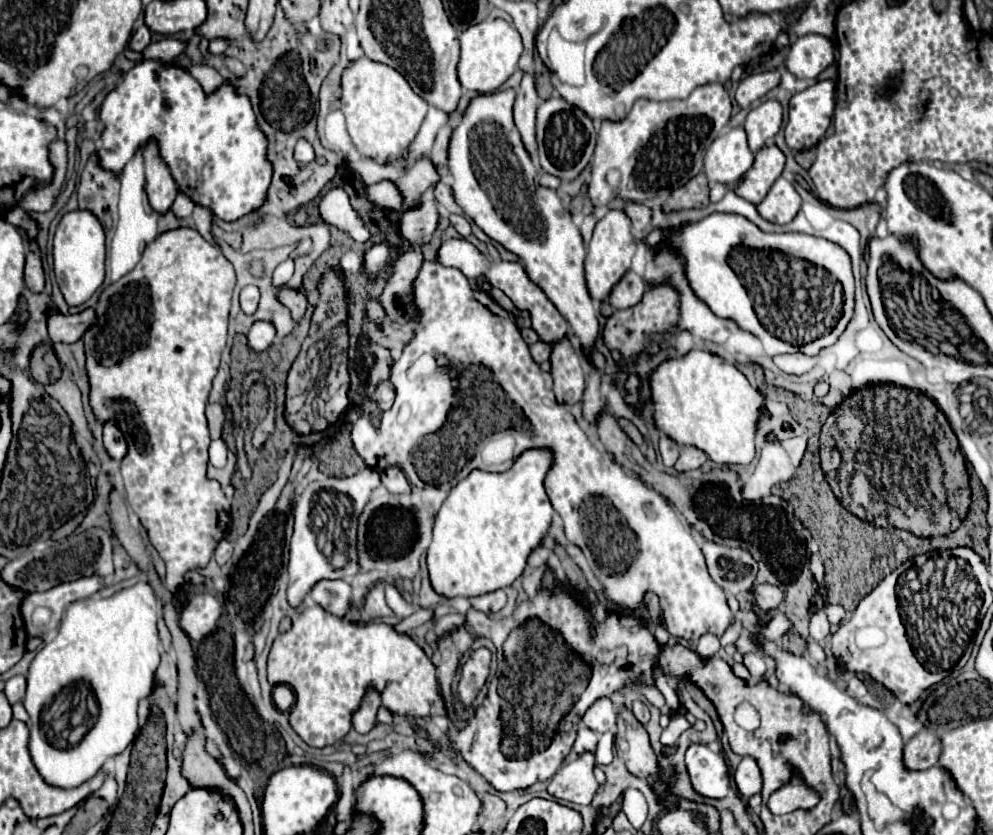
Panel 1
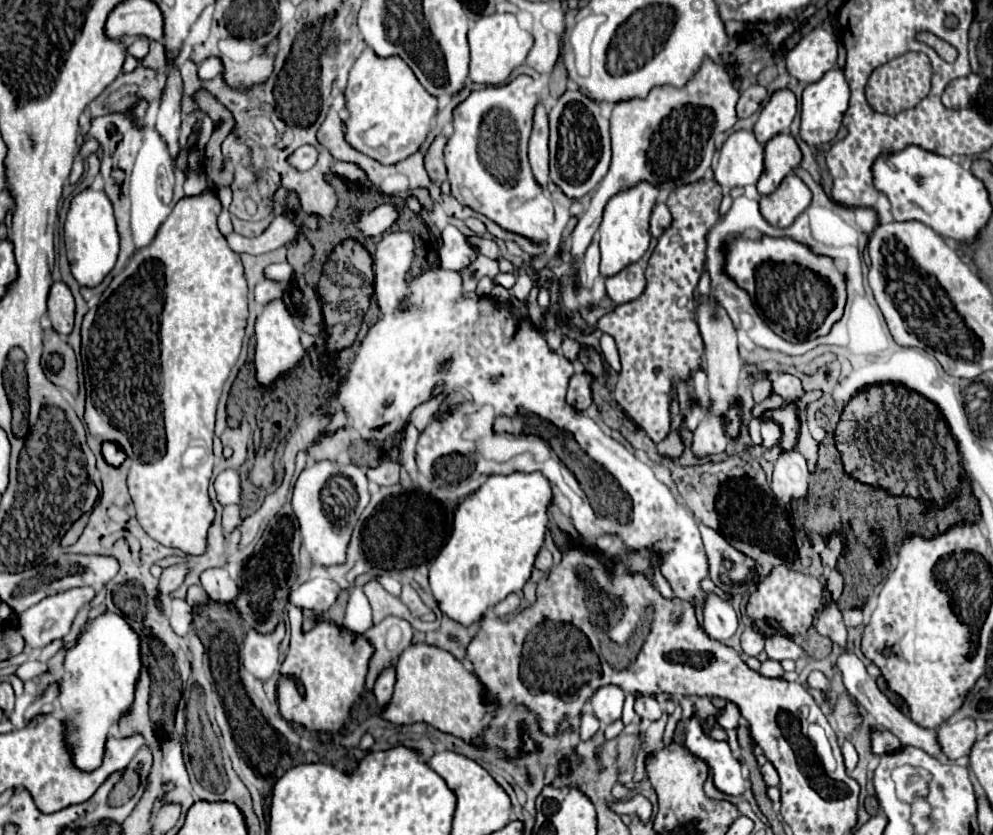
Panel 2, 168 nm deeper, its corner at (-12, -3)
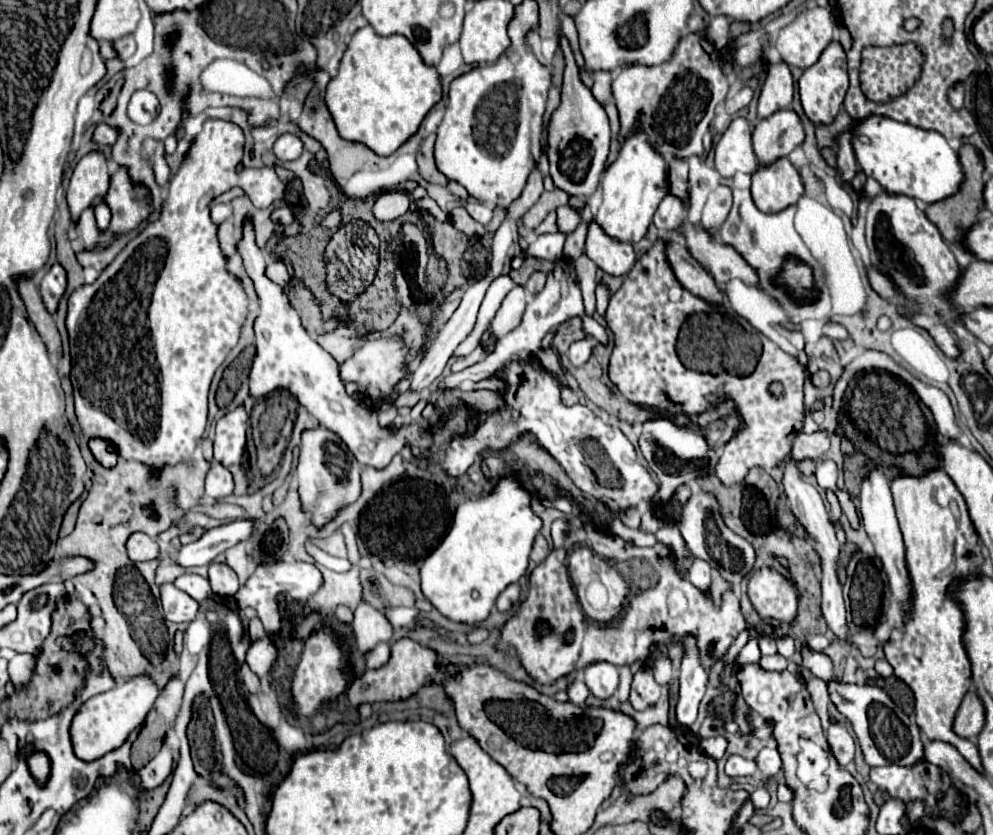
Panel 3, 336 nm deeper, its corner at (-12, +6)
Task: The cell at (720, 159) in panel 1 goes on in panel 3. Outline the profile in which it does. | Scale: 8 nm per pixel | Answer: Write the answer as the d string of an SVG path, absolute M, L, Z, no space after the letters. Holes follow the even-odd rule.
M735 118L715 146L715 168L721 176L733 178L735 172L753 174L759 160L751 146L751 126L745 118Z

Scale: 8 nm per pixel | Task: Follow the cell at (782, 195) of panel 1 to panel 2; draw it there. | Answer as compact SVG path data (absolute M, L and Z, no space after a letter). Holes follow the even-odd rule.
M789 173L775 193L761 197L759 201L763 217L773 227L793 225L793 221L809 207L809 203L811 191L795 173Z

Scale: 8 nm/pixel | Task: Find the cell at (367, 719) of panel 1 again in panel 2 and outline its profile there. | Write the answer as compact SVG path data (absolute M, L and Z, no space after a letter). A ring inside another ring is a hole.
M387 617L381 623L373 625L365 637L373 643L375 655L371 659L371 667L367 673L367 693L373 691L375 681L383 671L393 667L397 657L411 645L413 627L409 621L401 617Z

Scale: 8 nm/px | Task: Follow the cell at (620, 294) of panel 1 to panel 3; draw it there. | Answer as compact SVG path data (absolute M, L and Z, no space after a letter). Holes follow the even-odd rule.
M591 220L587 226L585 254L607 274L621 276L631 270L635 264L635 252L629 242L621 242L605 234L605 230Z

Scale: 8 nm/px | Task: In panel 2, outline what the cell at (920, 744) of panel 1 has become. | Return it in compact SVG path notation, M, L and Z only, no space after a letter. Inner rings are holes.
M961 719L953 725L941 725L937 729L937 741L941 747L941 753L949 759L955 761L967 751L971 751L971 743L975 743L975 721L973 719Z

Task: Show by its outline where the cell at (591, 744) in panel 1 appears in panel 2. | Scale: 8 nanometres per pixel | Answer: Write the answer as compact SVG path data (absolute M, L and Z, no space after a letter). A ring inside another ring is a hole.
M585 709L581 713L581 725L579 725L579 737L581 737L581 741L589 741L599 729L601 729L601 723L595 719L595 715L591 715L589 709Z

